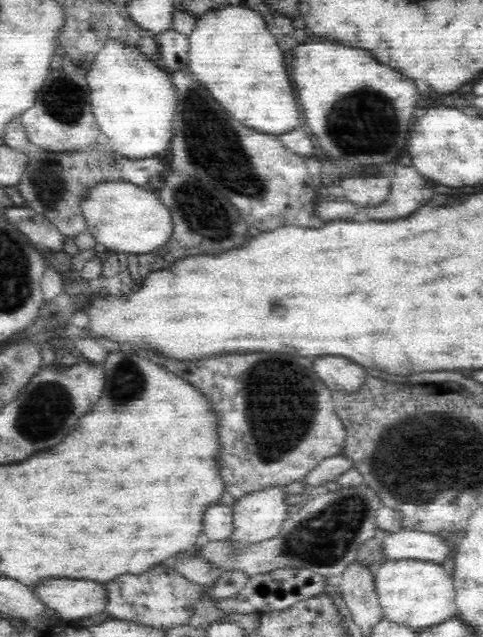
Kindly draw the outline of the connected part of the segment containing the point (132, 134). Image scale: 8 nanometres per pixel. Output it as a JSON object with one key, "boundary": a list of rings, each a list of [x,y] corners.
{"boundary":[[[108,40],[103,47],[99,48],[97,53],[91,55],[91,66],[89,69],[83,71],[85,76],[85,81],[87,82],[88,91],[88,103],[91,106],[91,114],[95,118],[95,123],[99,128],[101,133],[104,133],[109,138],[110,147],[113,151],[121,153],[127,158],[142,158],[149,157],[149,155],[155,155],[161,151],[165,150],[169,139],[171,139],[171,125],[172,125],[172,115],[175,107],[175,92],[172,84],[170,75],[165,71],[161,70],[156,62],[152,59],[147,59],[141,51],[135,49],[133,46],[126,46],[116,40]]]}

